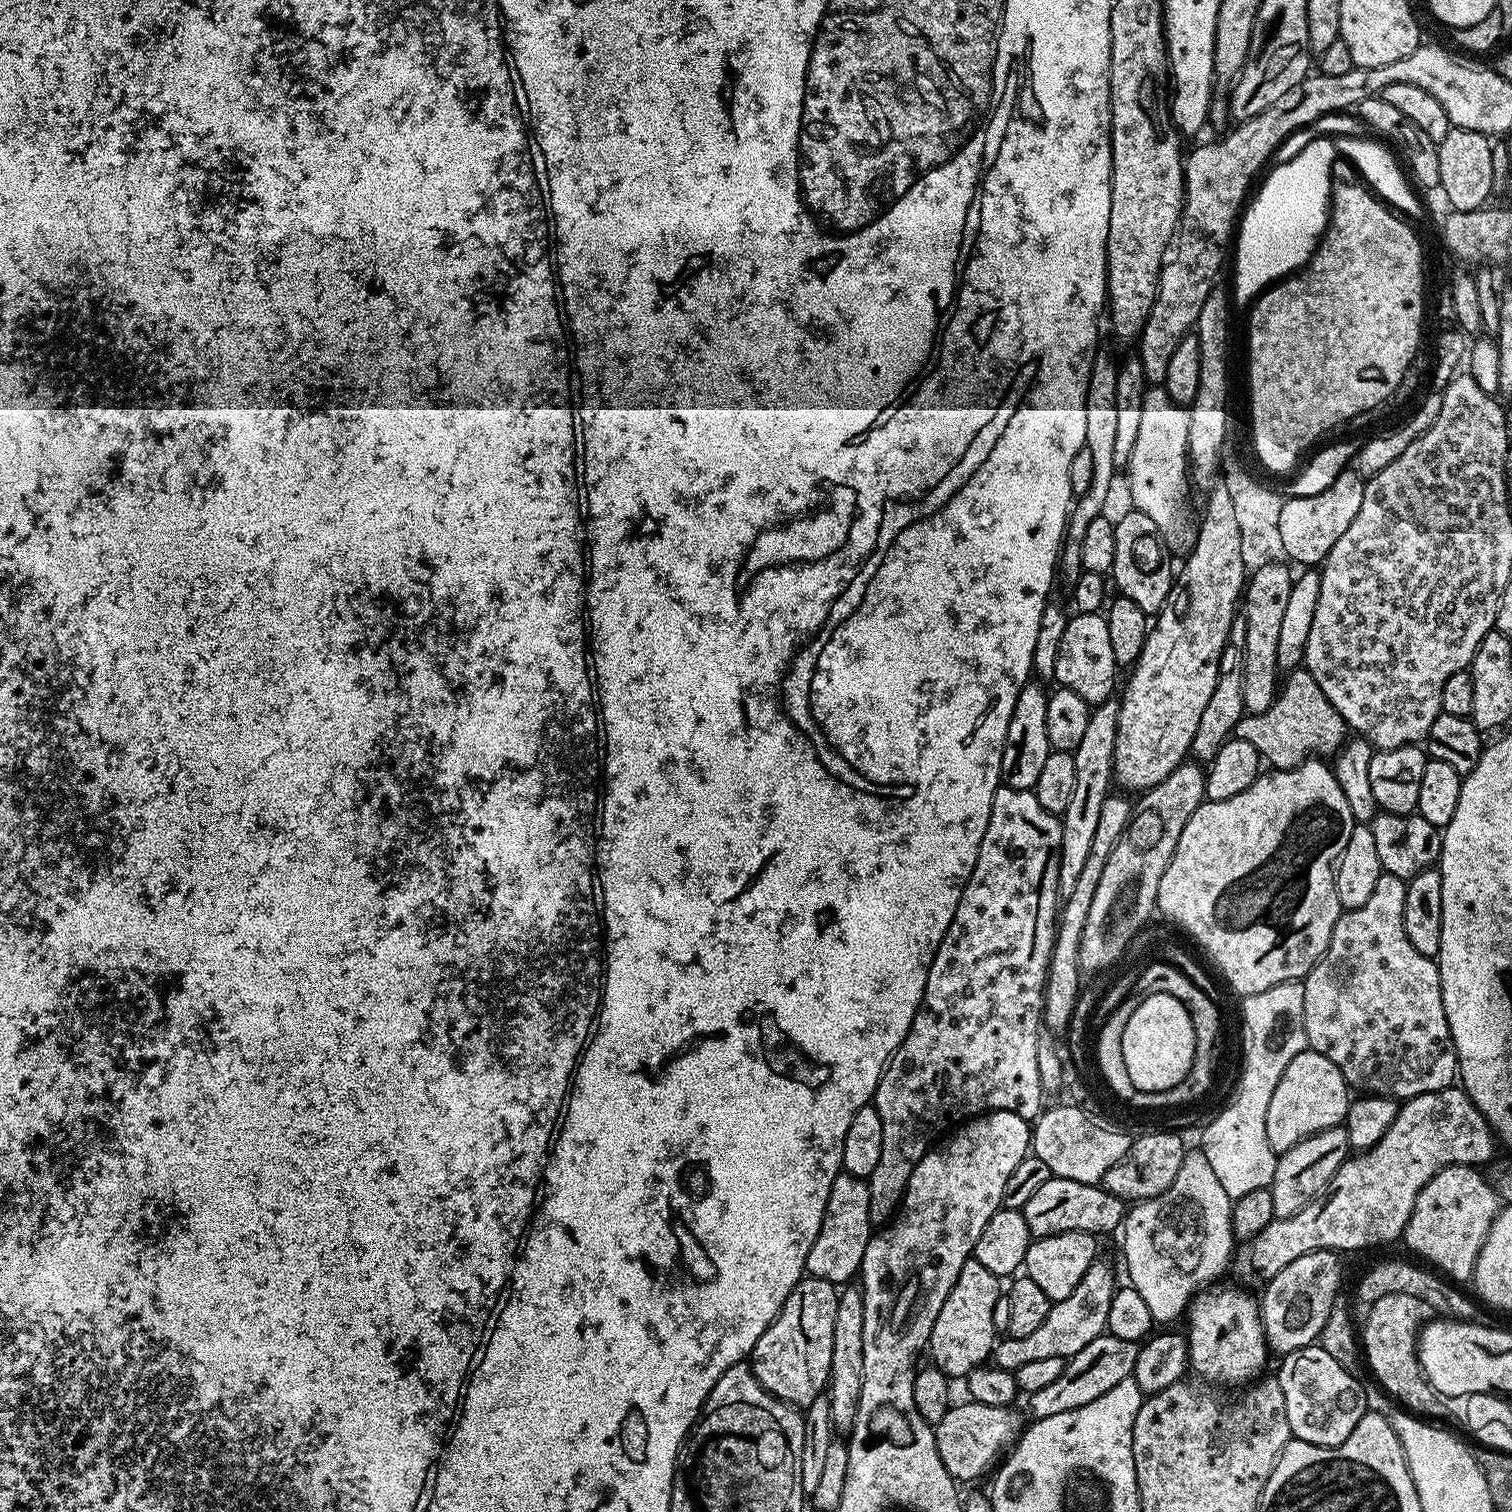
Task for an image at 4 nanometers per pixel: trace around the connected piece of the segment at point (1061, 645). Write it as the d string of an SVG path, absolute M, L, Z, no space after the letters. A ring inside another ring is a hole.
M1076 612L1066 626L1066 634L1062 634L1062 642L1058 642L1058 666L1055 683L1062 688L1074 690L1078 698L1082 698L1090 706L1095 706L1113 699L1116 688L1116 672L1118 666L1114 662L1114 653L1110 646L1110 630L1106 630L1106 619L1100 612Z

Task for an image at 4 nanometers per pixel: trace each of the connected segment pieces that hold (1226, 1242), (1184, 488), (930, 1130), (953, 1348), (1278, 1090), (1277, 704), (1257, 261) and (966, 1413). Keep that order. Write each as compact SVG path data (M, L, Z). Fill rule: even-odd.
M1189 1147L1182 1158L1182 1167L1170 1190L1149 1200L1133 1203L1127 1209L1122 1225L1124 1232L1124 1264L1128 1267L1130 1287L1138 1290L1150 1309L1153 1321L1176 1320L1185 1315L1192 1297L1205 1286L1211 1285L1215 1276L1224 1272L1232 1256L1232 1206L1234 1201L1222 1190L1222 1182L1214 1174L1206 1154L1199 1148Z
M1156 386L1145 395L1142 423L1138 429L1138 442L1126 466L1128 492L1132 495L1135 511L1150 514L1166 542L1169 553L1187 554L1196 545L1197 521L1188 509L1188 413L1184 406L1173 404L1163 387Z
M1003 786L997 788L990 810L990 822L986 826L986 834L980 843L974 870L962 890L962 898L954 910L954 918L932 959L920 1009L914 1014L914 1022L910 1026L906 1038L896 1047L896 1051L884 1065L884 1072L880 1075L880 1081L876 1087L874 1107L878 1110L878 1118L882 1118L882 1158L878 1158L878 1166L874 1166L874 1174L867 1177L870 1190L870 1218L873 1225L887 1225L895 1217L903 1201L906 1186L910 1182L910 1174L914 1174L914 1166L918 1166L921 1158L933 1147L932 1139L935 1136L942 1135L941 1137L943 1137L953 1126L967 1122L973 1116L983 1116L986 1112L1013 1112L1022 1119L1032 1122L1042 1111L1042 1105L1040 1105L1042 1089L1038 1078L1038 1042L1042 1035L1044 983L1048 977L1048 962L1052 954L1052 944L1056 941L1058 901L1060 900L1058 862L1060 861L1061 846L1061 817L1042 810L1042 802L1038 802L1035 791Z
M970 1258L964 1263L950 1294L946 1294L946 1302L942 1302L942 1310L938 1310L938 1318L934 1318L934 1330L928 1339L931 1363L949 1378L967 1377L991 1357L998 1343L993 1321L994 1304L1001 1295L1001 1277L992 1274L976 1259Z
M1305 1050L1292 1059L1286 1070L1282 1070L1282 1078L1278 1078L1278 1086L1274 1086L1270 1110L1266 1114L1266 1138L1274 1146L1287 1146L1313 1132L1343 1125L1349 1103L1350 1089L1338 1066L1322 1054Z
M1301 666L1293 668L1283 677L1276 693L1276 700L1262 714L1245 715L1238 722L1235 739L1250 742L1268 760L1273 769L1297 768L1305 760L1332 758L1340 751L1346 739L1346 725L1342 714L1322 694L1322 686L1314 682L1314 674Z
M1319 139L1312 141L1300 154L1275 165L1273 172L1268 177L1263 177L1259 189L1264 191L1264 196L1255 193L1247 205L1252 209L1243 209L1242 214L1248 217L1248 224L1242 220L1238 224L1238 235L1234 240L1234 258L1240 261L1240 294L1249 296L1255 301L1260 293L1269 286L1277 283L1281 278L1303 269L1304 265L1312 258L1316 245L1320 243L1320 237L1328 226L1330 205L1332 203L1332 165L1337 163L1338 153L1335 143L1331 139Z
M973 1400L965 1401L951 1405L941 1422L933 1427L935 1448L942 1464L960 1484L980 1477L993 1463L994 1466L998 1454L1013 1445L1022 1432L1020 1418L1011 1407L992 1407Z

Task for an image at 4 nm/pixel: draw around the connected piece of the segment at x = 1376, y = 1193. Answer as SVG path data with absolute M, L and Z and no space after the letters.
M1443 1088L1405 1100L1397 1107L1394 1122L1390 1122L1386 1134L1378 1138L1373 1148L1349 1155L1342 1166L1338 1166L1334 1178L1330 1178L1330 1182L1302 1211L1290 1218L1273 1218L1261 1232L1252 1237L1248 1264L1261 1276L1261 1281L1267 1282L1274 1278L1274 1274L1278 1274L1278 1270L1290 1266L1294 1258L1302 1258L1302 1254L1318 1250L1337 1254L1356 1252L1359 1248L1376 1248L1391 1240L1399 1241L1414 1210L1416 1195L1424 1189L1426 1182L1430 1182L1430 1178L1434 1178L1434 1174L1438 1174L1442 1168L1449 1168L1451 1164L1487 1165L1497 1155L1496 1148L1498 1149L1498 1141L1488 1127L1487 1118L1474 1106L1463 1088Z

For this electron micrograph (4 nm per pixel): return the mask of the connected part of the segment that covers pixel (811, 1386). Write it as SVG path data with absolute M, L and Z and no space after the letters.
M805 1275L792 1287L776 1321L758 1338L750 1367L760 1385L793 1408L807 1410L810 1402L828 1387L830 1354L834 1346L834 1314L840 1292L837 1285L817 1276Z

